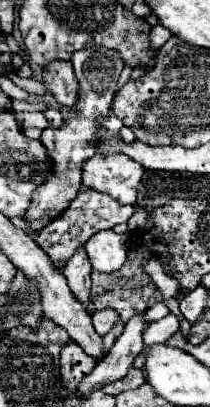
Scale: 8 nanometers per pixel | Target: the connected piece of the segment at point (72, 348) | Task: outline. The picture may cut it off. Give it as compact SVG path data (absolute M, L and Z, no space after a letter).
M70 341L60 355L60 379L64 383L64 387L68 387L68 391L76 389L78 381L88 375L92 369L96 367L96 359L92 359L90 355L84 353L84 349Z

